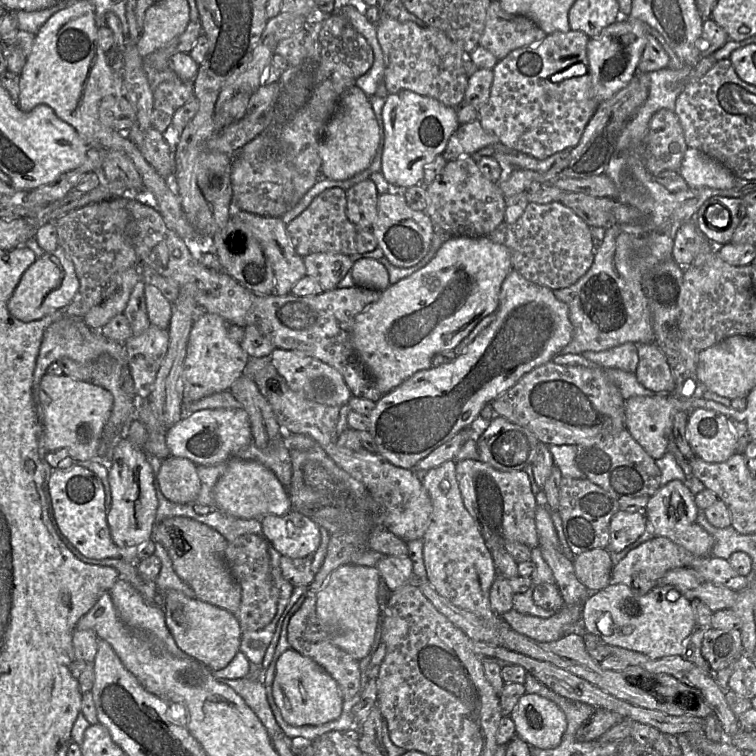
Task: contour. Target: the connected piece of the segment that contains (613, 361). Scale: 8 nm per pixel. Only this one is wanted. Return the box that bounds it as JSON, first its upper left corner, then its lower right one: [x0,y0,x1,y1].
[581,342,638,373]

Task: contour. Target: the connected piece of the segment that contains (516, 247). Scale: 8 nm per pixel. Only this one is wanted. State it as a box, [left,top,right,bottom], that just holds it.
[487,201,595,290]

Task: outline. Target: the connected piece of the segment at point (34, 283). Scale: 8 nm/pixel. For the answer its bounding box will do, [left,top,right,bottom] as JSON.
[8,247,79,322]

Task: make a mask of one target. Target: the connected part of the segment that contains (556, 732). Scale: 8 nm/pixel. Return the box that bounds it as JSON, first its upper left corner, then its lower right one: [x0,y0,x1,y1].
[510,694,567,748]

